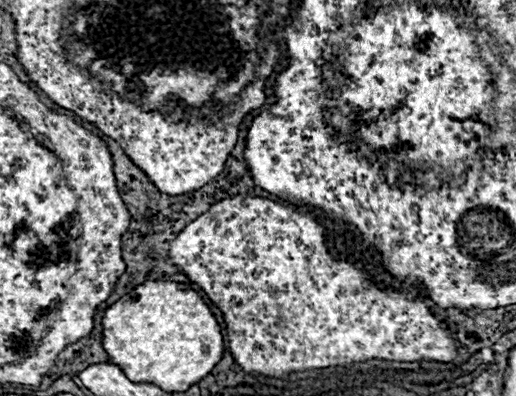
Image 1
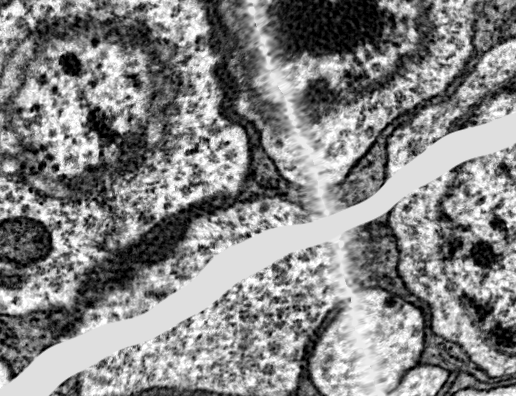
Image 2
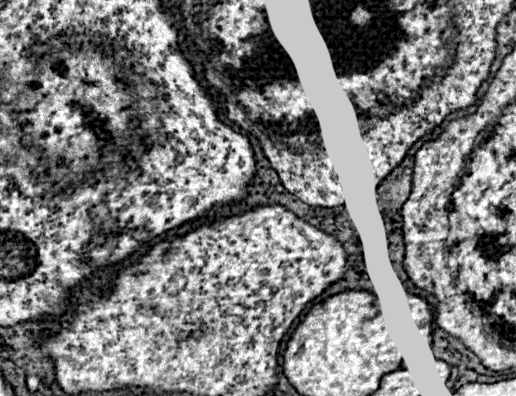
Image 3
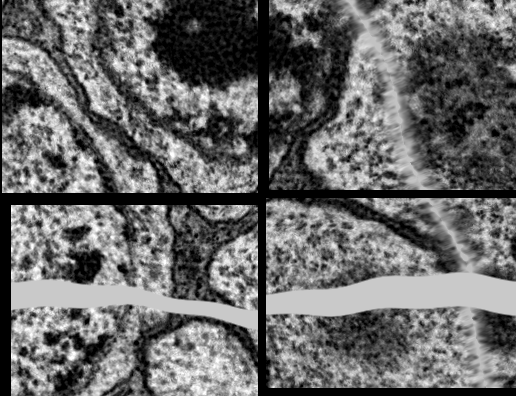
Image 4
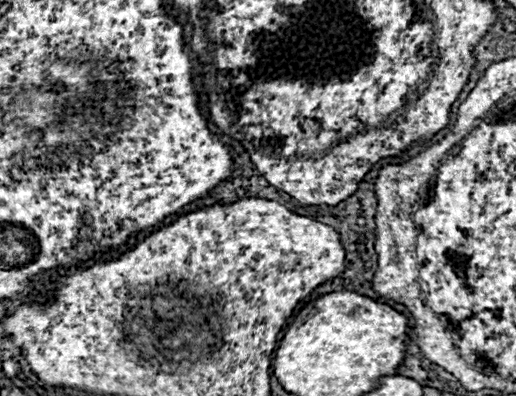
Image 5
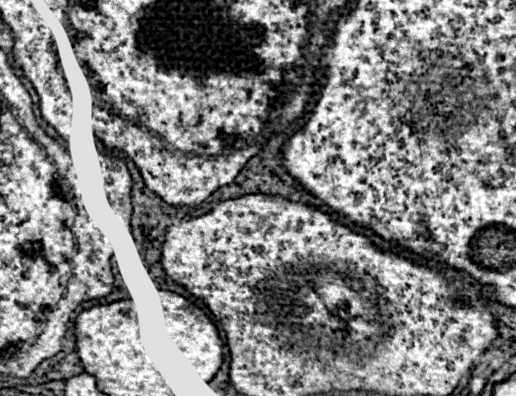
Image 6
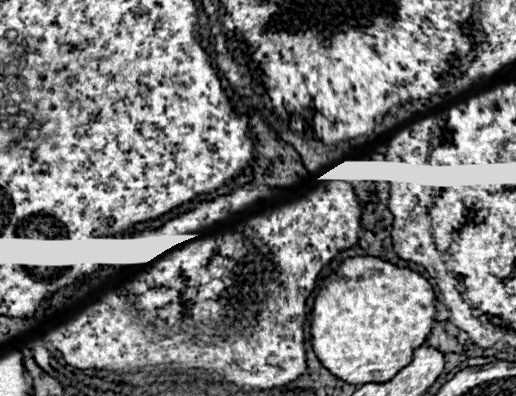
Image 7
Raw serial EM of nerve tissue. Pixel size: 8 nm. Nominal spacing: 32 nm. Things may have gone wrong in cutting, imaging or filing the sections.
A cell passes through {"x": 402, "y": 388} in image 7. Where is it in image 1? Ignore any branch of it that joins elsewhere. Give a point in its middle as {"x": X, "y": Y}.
{"x": 106, "y": 381}

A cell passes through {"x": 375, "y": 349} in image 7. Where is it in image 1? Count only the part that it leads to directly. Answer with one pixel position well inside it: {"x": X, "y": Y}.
{"x": 162, "y": 335}

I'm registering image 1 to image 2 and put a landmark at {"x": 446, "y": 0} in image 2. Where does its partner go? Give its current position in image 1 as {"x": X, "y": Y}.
{"x": 37, "y": 12}

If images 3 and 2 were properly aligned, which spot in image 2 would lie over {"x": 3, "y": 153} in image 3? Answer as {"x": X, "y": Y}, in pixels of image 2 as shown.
{"x": 12, "y": 152}

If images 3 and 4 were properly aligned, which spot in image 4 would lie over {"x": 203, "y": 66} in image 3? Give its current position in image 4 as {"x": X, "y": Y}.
{"x": 330, "y": 42}

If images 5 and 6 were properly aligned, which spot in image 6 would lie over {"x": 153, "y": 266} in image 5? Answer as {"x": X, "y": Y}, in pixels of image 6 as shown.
{"x": 346, "y": 262}

